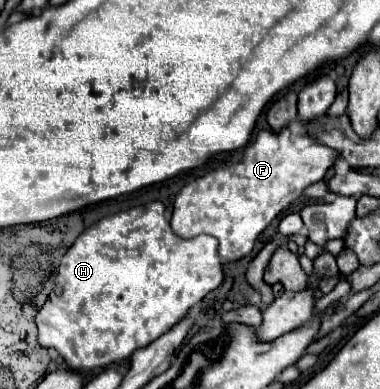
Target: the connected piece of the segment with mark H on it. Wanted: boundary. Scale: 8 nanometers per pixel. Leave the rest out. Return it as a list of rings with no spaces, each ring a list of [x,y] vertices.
[[[149,202],[145,206],[101,218],[93,226],[85,228],[61,258],[55,288],[35,318],[39,344],[55,348],[73,370],[87,372],[95,366],[107,368],[129,358],[135,350],[145,348],[163,336],[163,332],[169,332],[195,304],[215,290],[221,280],[223,270],[217,254],[217,240],[207,234],[199,234],[189,240],[175,236],[161,202]]]

